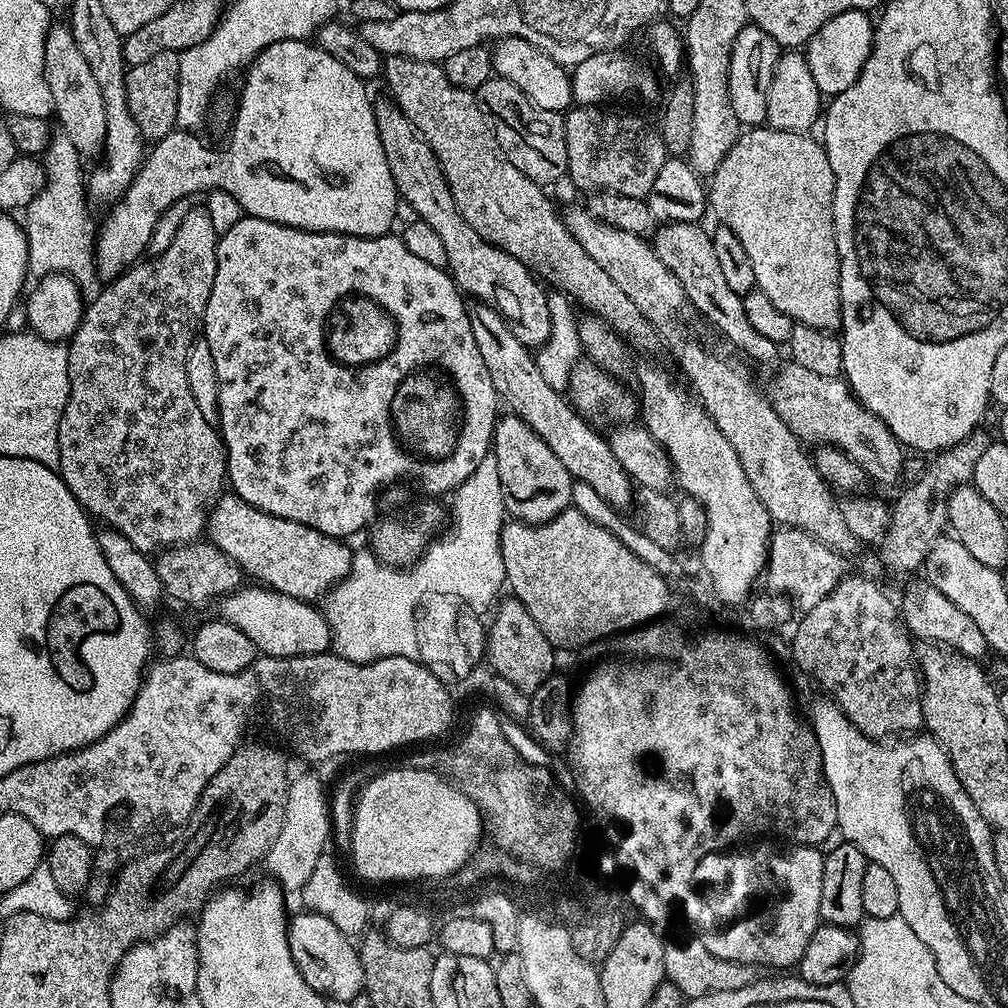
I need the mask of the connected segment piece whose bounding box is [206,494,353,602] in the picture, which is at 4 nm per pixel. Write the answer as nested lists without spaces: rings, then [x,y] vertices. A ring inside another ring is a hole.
[[[235,494],[221,495],[215,501],[206,518],[206,536],[214,547],[222,550],[222,554],[226,554],[239,566],[245,577],[253,576],[256,579],[253,581],[272,588],[275,592],[290,594],[290,598],[309,602],[319,601],[328,589],[340,583],[352,565],[353,549],[347,548],[343,539],[322,534],[302,522],[290,522],[274,514],[266,514]]]

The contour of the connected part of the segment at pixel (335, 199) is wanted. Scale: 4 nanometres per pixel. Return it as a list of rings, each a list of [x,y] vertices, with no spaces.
[[[283,40],[266,46],[257,54],[256,59],[247,65],[248,77],[244,80],[244,89],[240,92],[240,109],[236,112],[236,121],[232,124],[232,137],[228,140],[228,149],[224,153],[215,152],[212,148],[203,148],[195,131],[174,130],[166,134],[161,140],[155,141],[147,149],[145,158],[140,164],[138,174],[130,182],[130,186],[121,194],[119,200],[115,201],[107,209],[108,221],[99,225],[94,236],[94,259],[96,261],[96,275],[101,281],[111,282],[117,280],[121,274],[127,272],[133,264],[145,255],[148,243],[152,240],[152,231],[162,218],[169,206],[174,202],[185,198],[192,198],[195,192],[201,194],[209,190],[219,190],[230,194],[240,203],[241,209],[249,216],[257,216],[270,222],[285,224],[291,228],[307,228],[309,232],[342,232],[346,236],[383,236],[389,231],[388,228],[396,220],[396,201],[398,193],[396,183],[390,174],[390,166],[386,162],[386,154],[382,150],[382,138],[376,125],[376,109],[373,97],[368,97],[365,81],[356,77],[350,69],[343,65],[338,58],[332,57],[308,40]]]

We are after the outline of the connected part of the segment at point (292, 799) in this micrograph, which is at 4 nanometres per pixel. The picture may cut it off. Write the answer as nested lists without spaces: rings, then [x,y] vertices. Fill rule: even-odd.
[[[301,774],[288,785],[282,830],[278,830],[278,838],[274,838],[262,868],[272,875],[269,877],[279,884],[285,893],[299,893],[310,878],[310,874],[314,874],[314,866],[320,857],[325,855],[324,843],[329,843],[331,831],[329,797],[326,792],[324,796],[324,788],[320,785],[318,777]]]

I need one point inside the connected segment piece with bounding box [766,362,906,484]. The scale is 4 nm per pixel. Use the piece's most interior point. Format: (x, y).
(824, 411)

